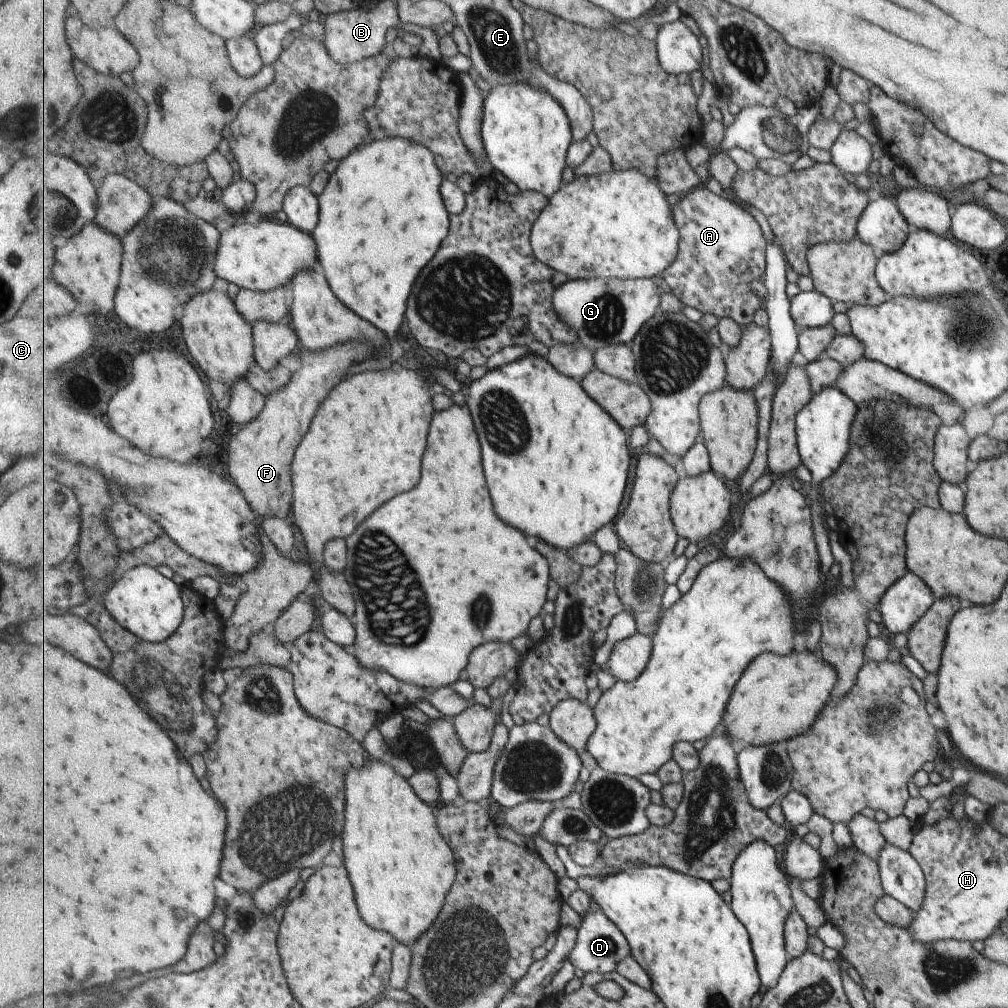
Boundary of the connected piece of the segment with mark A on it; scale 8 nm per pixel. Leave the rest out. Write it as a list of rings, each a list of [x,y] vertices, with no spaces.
[[[699,186],[682,195],[680,201],[672,207],[673,216],[681,231],[680,253],[677,260],[661,274],[660,278],[666,281],[672,294],[682,304],[696,308],[702,314],[733,318],[742,327],[751,326],[761,306],[761,298],[751,288],[751,282],[763,279],[768,269],[768,242],[760,222],[757,222],[755,216],[741,205],[734,203],[723,194],[714,194],[705,186]]]

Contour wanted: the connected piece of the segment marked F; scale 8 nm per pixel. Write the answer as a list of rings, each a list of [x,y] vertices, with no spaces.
[[[344,342],[323,352],[309,352],[301,358],[301,368],[293,373],[287,388],[277,390],[266,398],[265,408],[257,420],[249,422],[229,443],[228,474],[257,511],[260,519],[284,518],[293,510],[292,464],[297,448],[311,428],[311,422],[329,392],[345,378],[353,364],[375,354],[373,344]]]

